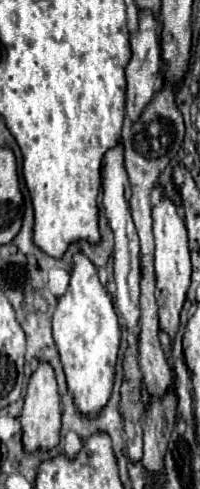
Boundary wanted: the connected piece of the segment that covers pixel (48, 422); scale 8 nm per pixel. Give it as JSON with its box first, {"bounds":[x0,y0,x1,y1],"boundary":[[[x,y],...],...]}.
{"bounds":[20,362,60,452],"boundary":[[[40,362],[38,370],[32,374],[24,398],[24,410],[20,414],[22,424],[22,446],[26,452],[38,452],[38,450],[54,450],[58,446],[60,438],[60,396],[56,386],[56,376],[50,364]]]}

